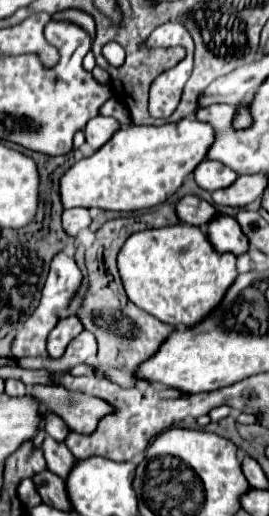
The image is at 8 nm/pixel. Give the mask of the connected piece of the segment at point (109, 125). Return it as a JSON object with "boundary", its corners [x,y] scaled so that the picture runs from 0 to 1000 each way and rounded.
{"boundary":[[[353,225],[323,236],[316,248],[316,264],[323,264],[323,283],[338,283],[346,291],[368,291],[390,275],[413,271],[413,264],[442,252],[442,236],[420,229],[390,229],[390,225]]]}

